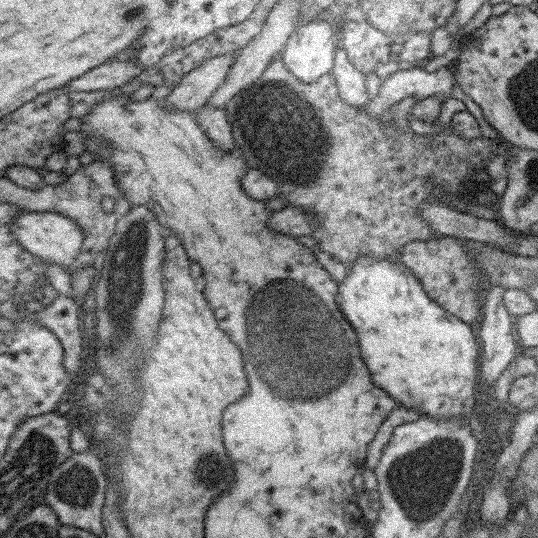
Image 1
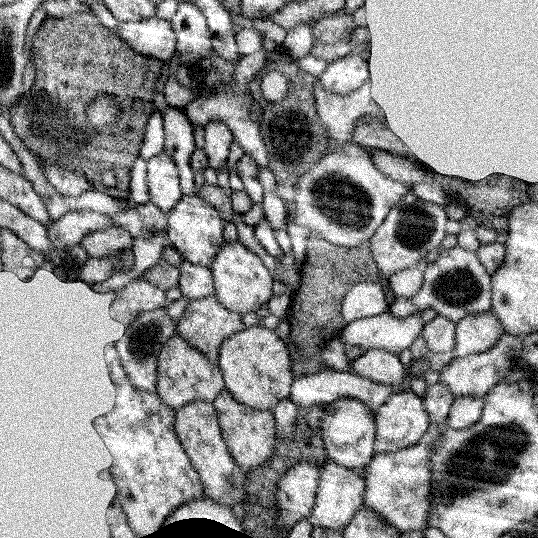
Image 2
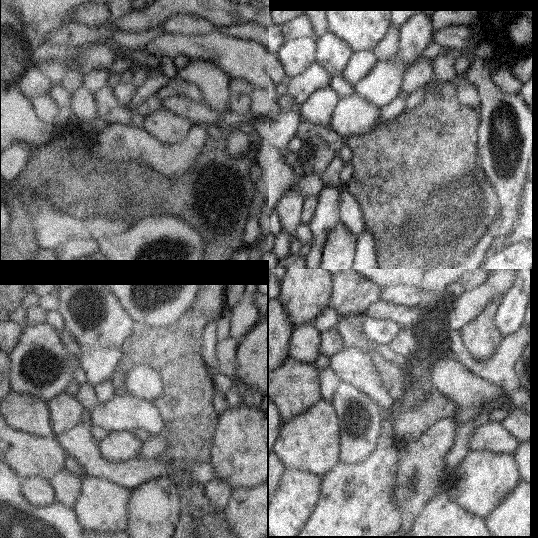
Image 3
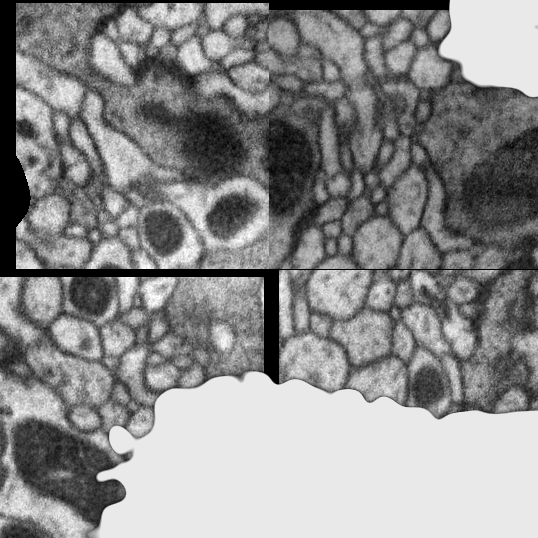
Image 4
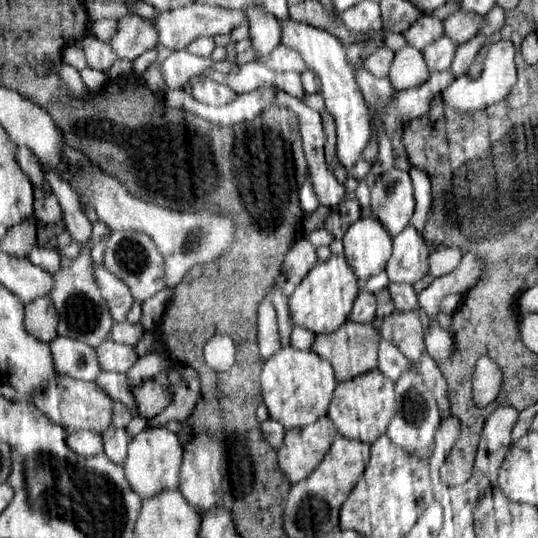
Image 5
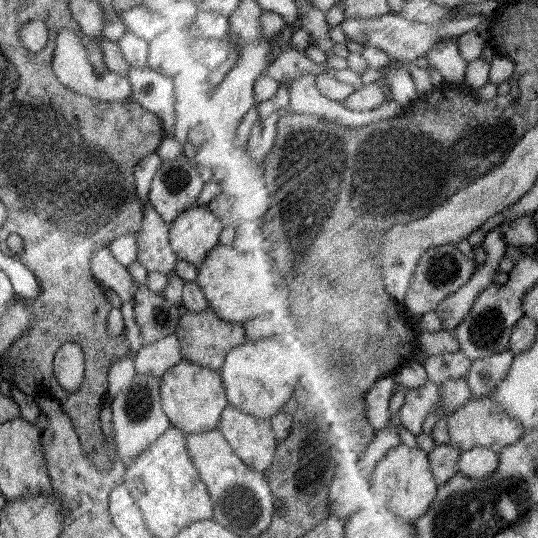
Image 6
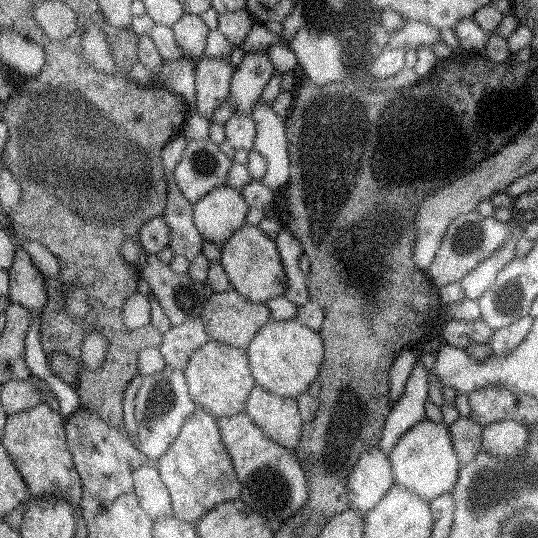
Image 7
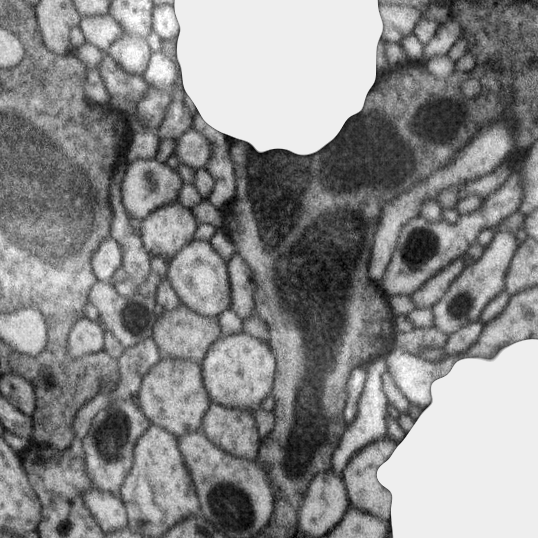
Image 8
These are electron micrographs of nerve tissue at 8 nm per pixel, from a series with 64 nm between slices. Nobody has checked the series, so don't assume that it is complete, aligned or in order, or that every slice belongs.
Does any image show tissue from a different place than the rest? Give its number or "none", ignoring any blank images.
1

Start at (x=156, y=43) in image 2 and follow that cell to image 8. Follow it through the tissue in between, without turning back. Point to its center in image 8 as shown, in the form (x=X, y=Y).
(x=130, y=54)

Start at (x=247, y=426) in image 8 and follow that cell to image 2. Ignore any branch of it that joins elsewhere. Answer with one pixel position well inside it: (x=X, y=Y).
(x=248, y=434)

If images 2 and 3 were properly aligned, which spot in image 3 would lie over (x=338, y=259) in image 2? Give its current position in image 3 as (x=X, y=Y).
(x=167, y=340)

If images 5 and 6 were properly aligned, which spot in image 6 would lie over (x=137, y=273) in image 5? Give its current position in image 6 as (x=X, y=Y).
(x=430, y=286)

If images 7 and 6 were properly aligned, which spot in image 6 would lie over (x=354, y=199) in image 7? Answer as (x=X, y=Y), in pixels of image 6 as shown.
(x=334, y=228)

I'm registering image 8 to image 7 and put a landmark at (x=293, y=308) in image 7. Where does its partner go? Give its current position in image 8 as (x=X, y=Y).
(x=244, y=326)

